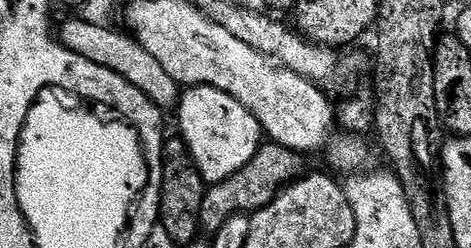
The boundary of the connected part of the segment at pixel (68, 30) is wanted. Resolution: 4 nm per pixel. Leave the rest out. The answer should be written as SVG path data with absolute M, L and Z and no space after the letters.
M71 19L64 26L59 26L58 40L60 44L74 51L74 55L82 55L82 59L90 59L90 63L98 63L98 67L106 67L106 71L114 71L114 75L122 75L126 83L134 83L142 95L146 95L161 111L168 111L180 100L182 86L173 77L166 75L162 63L137 43L135 37L127 32L119 33L116 27L96 27L77 19Z

